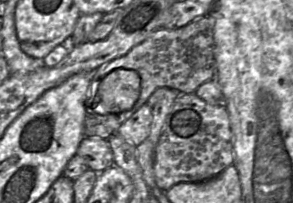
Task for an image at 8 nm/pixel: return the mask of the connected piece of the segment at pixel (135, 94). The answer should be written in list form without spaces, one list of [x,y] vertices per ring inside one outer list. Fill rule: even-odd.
[[[115,69],[108,73],[99,84],[93,102],[101,102],[109,114],[119,114],[129,110],[140,95],[139,74],[131,69]]]

